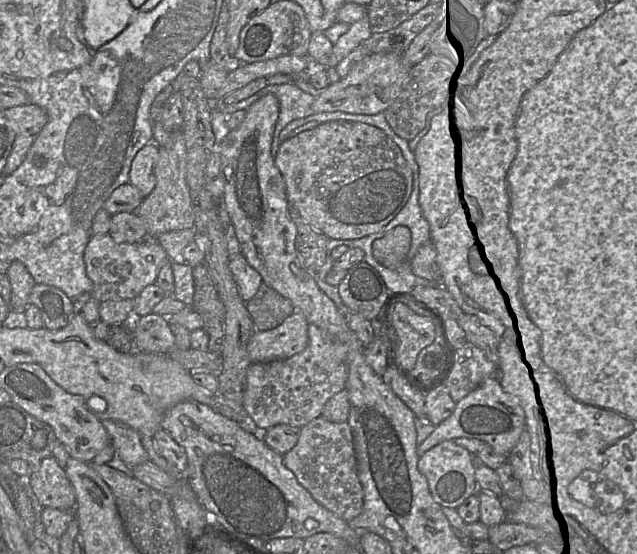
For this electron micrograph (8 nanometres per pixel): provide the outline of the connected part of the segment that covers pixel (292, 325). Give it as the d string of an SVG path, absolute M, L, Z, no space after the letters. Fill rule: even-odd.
M295 311L279 326L268 331L255 331L247 345L252 363L288 359L308 345L309 323L305 315Z

